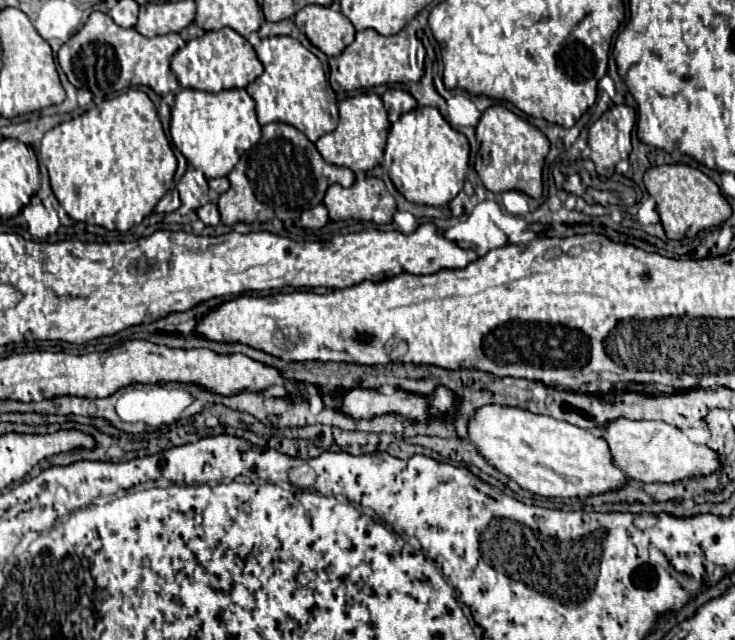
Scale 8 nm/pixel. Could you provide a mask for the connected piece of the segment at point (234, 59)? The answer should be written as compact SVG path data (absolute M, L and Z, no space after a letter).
M225 27L221 31L209 31L179 49L171 59L171 71L179 79L181 87L219 93L223 89L245 89L263 73L263 65L253 47L239 33Z

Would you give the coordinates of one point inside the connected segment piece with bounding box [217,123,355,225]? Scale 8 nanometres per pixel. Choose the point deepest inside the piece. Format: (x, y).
(282, 175)

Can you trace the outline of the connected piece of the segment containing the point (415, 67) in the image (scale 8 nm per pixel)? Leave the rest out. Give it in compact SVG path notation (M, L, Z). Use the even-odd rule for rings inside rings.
M414 19L397 35L383 37L375 29L365 29L355 35L355 41L339 57L330 57L329 83L335 92L350 92L359 87L418 82L424 74L426 56L422 44L423 26L414 26Z

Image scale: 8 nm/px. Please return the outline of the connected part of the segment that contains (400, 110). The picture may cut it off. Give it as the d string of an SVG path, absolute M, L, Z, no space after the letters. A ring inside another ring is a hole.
M389 89L383 95L383 103L385 103L385 109L389 113L389 121L397 121L403 113L417 107L417 101L413 99L413 95L403 91L403 89Z

